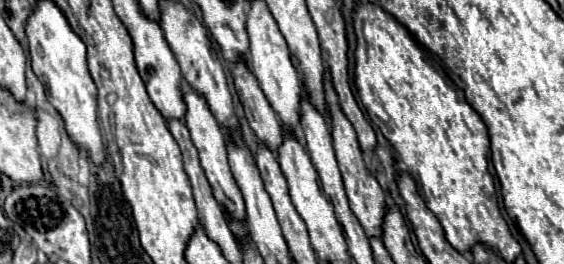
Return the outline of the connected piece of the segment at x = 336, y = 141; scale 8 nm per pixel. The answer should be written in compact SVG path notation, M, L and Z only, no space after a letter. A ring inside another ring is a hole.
M325 69L325 89L327 89L327 103L329 103L329 111L331 111L331 135L333 135L333 147L335 147L335 155L339 161L339 169L345 181L345 191L349 197L349 207L355 213L355 217L359 219L359 223L363 225L363 231L369 237L381 237L383 235L383 219L387 213L387 197L381 189L381 185L377 183L375 177L371 177L365 161L363 161L363 153L359 149L357 143L357 135L353 125L347 121L347 117L343 115L339 103L337 103L337 95L331 87L331 79L329 79L329 71Z

